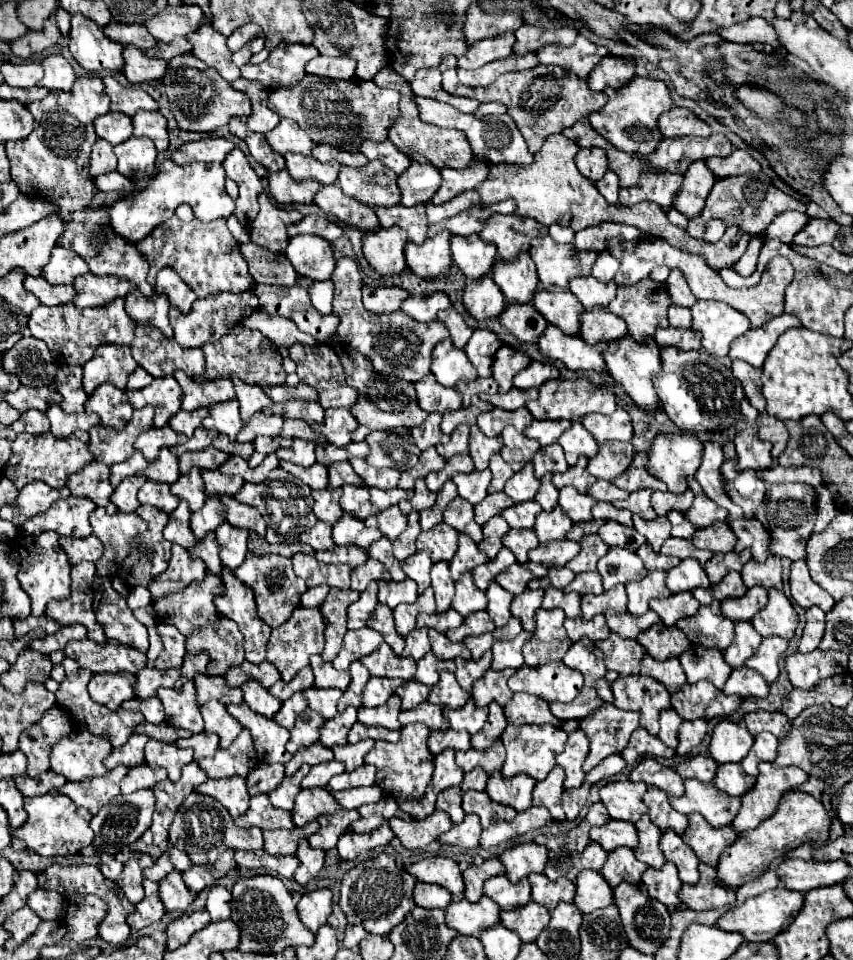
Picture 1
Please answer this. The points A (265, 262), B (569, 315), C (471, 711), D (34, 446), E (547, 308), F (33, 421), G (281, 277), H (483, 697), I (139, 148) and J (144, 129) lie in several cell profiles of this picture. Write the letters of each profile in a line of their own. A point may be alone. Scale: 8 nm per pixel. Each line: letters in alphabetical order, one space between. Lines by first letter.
A G
B E
C
D
F
H
I
J

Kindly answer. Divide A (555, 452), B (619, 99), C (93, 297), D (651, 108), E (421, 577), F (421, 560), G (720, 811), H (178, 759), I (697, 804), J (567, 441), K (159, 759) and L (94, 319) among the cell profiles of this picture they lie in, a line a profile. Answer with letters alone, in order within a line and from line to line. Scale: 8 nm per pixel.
A
B D
C
E F
G I
H K
J
L

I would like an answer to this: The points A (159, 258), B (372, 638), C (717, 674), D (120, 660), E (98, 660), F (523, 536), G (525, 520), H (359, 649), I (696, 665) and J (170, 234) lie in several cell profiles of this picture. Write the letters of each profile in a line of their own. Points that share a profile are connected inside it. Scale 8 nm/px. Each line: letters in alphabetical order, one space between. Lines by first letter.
A J
B H
C I
D E
F
G

